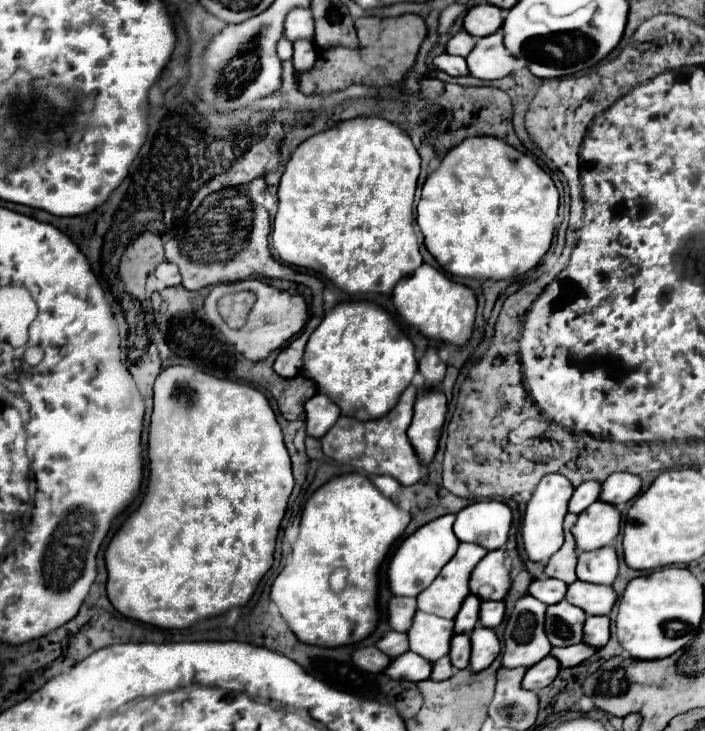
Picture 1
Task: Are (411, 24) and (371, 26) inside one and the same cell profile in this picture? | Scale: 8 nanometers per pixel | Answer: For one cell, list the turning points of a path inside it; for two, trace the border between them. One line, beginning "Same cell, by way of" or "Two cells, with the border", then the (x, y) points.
Same cell, by way of (391, 26)

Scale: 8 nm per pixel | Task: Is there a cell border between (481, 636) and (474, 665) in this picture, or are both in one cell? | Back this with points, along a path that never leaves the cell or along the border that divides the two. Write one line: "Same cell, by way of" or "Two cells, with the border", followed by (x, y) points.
Same cell, by way of (476, 651)

